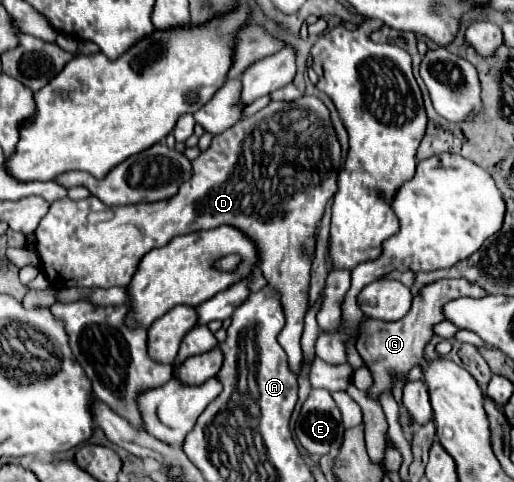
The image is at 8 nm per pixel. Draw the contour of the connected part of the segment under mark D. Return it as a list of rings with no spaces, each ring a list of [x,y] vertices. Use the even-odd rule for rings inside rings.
[[[307,95],[291,103],[271,101],[253,117],[239,121],[237,125],[225,129],[221,135],[215,135],[209,149],[205,149],[193,161],[193,179],[187,181],[175,197],[119,207],[109,207],[95,195],[89,195],[83,201],[73,201],[69,197],[53,201],[49,213],[41,219],[35,231],[35,249],[39,253],[43,273],[49,279],[49,285],[55,289],[65,289],[71,285],[83,289],[127,287],[141,257],[151,249],[163,247],[179,235],[207,231],[219,225],[231,225],[243,231],[255,243],[255,249],[259,253],[259,269],[263,269],[267,283],[279,287],[281,291],[287,323],[279,333],[279,345],[285,349],[291,369],[299,373],[303,359],[299,339],[303,333],[303,317],[309,307],[309,255],[313,253],[317,223],[323,217],[325,203],[337,191],[337,169],[341,167],[339,153],[341,147],[323,101]]]

